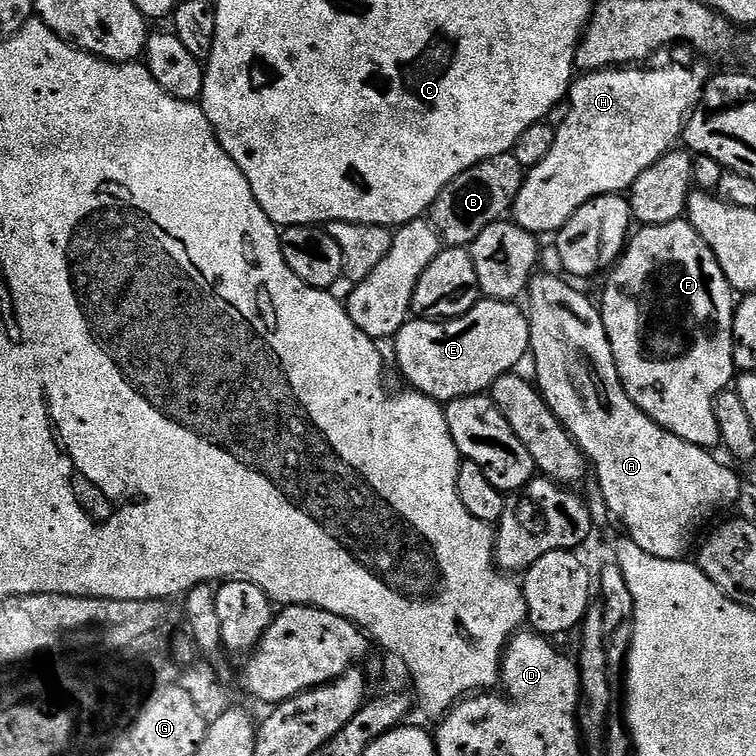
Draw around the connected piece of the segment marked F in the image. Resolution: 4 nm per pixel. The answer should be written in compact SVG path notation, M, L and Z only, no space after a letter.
M687 219L666 222L662 226L649 224L636 231L631 233L619 260L607 273L604 297L598 300L620 381L634 406L658 422L658 426L699 448L719 449L714 400L733 383L738 372L734 359L737 306L737 301L732 300L734 290L726 274L722 274L718 258L714 258L702 234L698 234Z

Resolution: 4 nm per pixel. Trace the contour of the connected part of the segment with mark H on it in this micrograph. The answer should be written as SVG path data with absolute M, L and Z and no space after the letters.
M672 64L669 68L648 67L652 66L613 66L573 79L566 97L570 103L569 114L556 128L554 147L538 166L527 169L522 190L518 190L518 198L512 203L510 216L519 228L533 234L559 232L583 204L595 196L627 193L642 170L654 166L654 162L677 147L688 117L699 105L702 80L680 64Z

